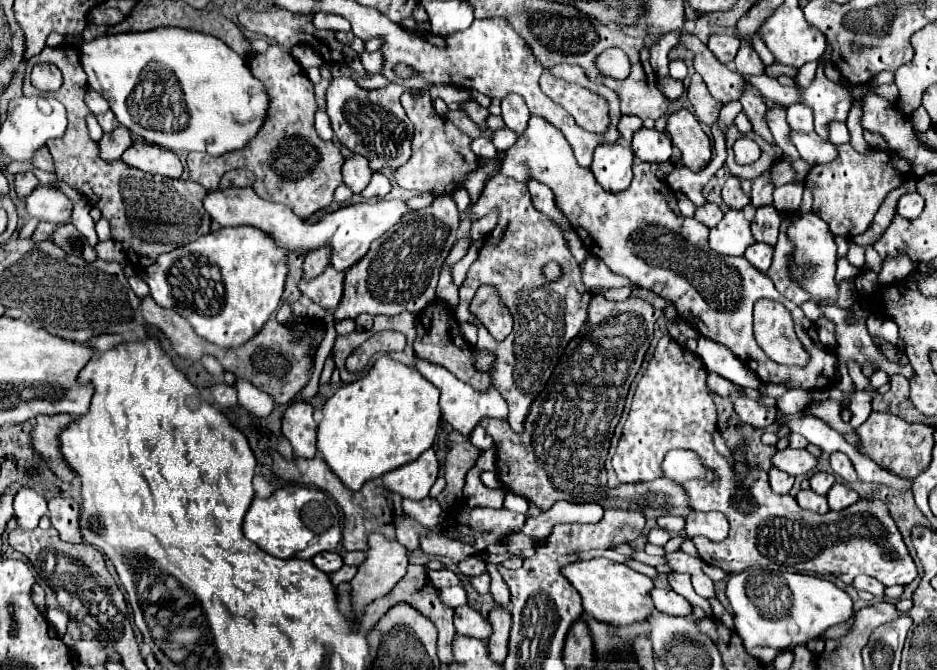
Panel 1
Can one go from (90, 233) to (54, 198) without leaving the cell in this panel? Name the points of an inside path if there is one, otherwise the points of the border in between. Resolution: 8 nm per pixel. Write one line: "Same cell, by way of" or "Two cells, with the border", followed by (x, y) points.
Two cells, with the border (54, 184), (55, 187), (62, 189), (71, 198), (71, 201), (73, 202), (74, 207), (70, 223)

